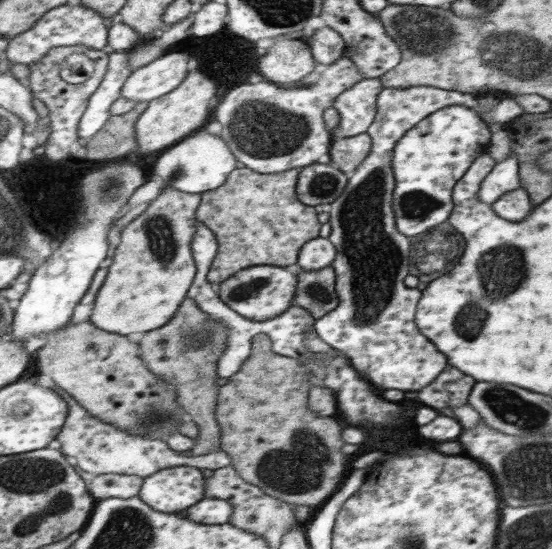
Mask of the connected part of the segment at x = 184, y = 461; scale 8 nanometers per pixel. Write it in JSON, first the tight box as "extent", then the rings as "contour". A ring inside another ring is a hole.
{"extent":[50,385,231,479],"contour":[[[53,385],[50,388],[61,395],[66,401],[68,414],[65,423],[56,440],[60,443],[58,451],[65,453],[66,457],[74,457],[76,465],[86,474],[117,474],[137,476],[142,479],[149,477],[165,468],[177,466],[196,467],[198,470],[207,469],[212,472],[231,464],[231,459],[222,451],[198,455],[198,457],[184,457],[172,452],[161,439],[148,439],[146,436],[131,435],[126,430],[100,422],[98,418],[90,416],[76,400],[69,399],[60,387]]]}

